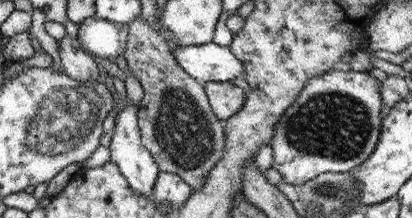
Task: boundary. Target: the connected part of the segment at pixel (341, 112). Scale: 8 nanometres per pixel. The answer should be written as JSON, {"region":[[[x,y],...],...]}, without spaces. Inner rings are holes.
{"region":[[[333,70],[307,80],[295,101],[275,123],[275,132],[269,143],[273,151],[272,168],[279,171],[282,180],[290,185],[307,184],[312,178],[325,173],[354,170],[369,159],[379,141],[382,104],[381,81],[367,71]]]}

